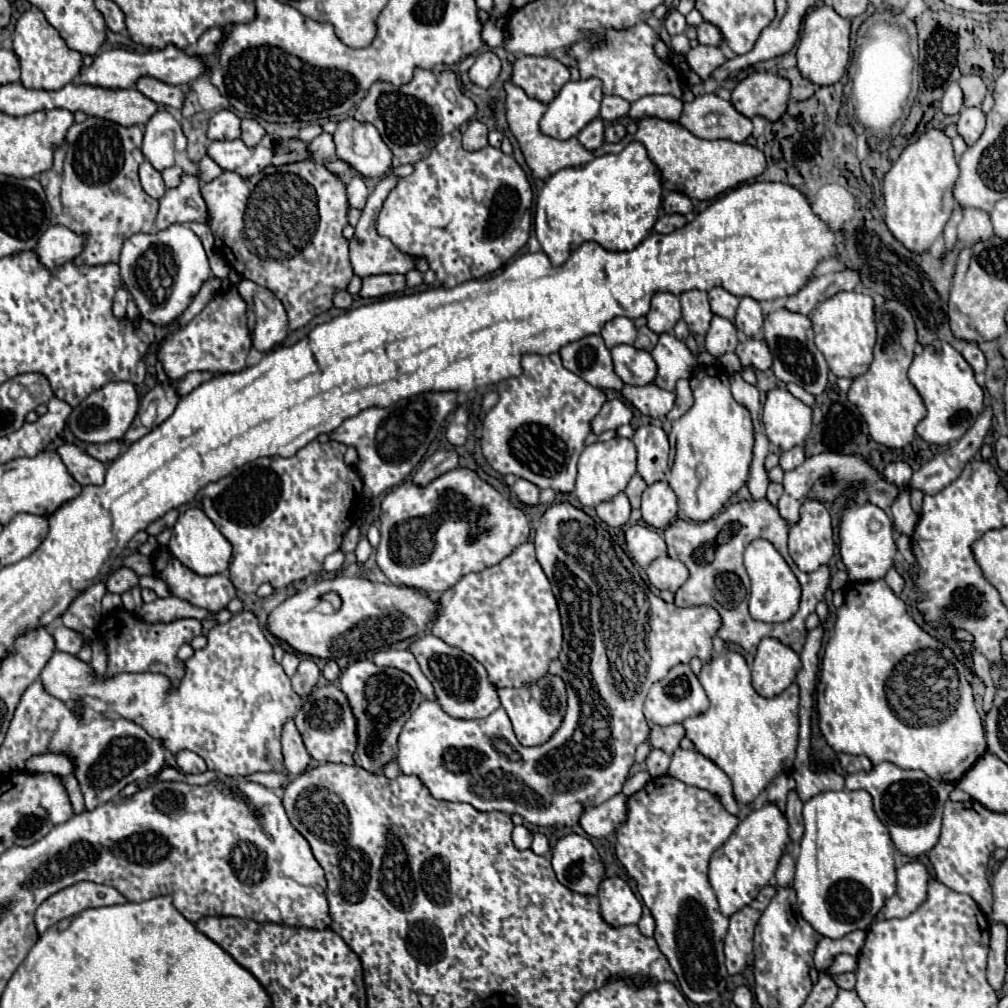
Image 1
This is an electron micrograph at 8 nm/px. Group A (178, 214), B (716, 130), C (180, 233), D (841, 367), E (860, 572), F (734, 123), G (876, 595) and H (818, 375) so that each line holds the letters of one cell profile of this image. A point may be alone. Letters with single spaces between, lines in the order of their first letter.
A
B F
C
D
E
G
H

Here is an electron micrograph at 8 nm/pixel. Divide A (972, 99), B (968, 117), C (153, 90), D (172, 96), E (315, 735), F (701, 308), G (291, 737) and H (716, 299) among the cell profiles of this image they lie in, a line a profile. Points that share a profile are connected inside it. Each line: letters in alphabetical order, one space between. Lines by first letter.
A
B
C D
E
F
G
H

